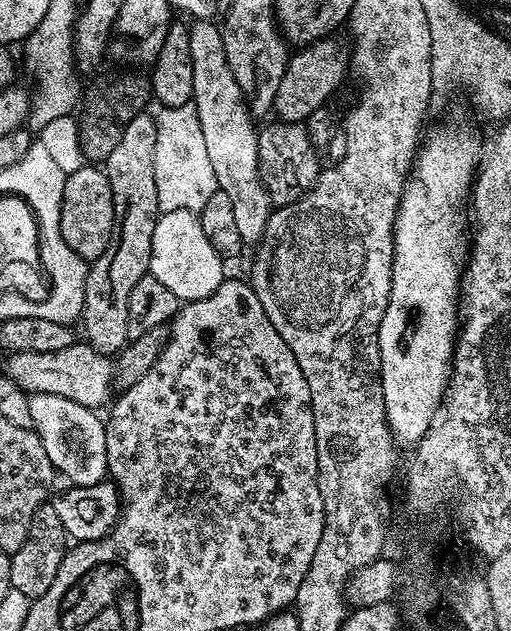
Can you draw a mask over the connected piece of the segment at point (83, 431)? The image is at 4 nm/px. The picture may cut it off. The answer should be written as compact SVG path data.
M32 394L28 399L31 427L39 434L43 442L43 450L47 450L47 458L51 458L54 473L61 475L62 472L69 479L68 483L78 488L102 483L109 471L105 420L97 417L98 413L94 409L79 406L79 402L71 402L71 398L59 398L59 394Z

